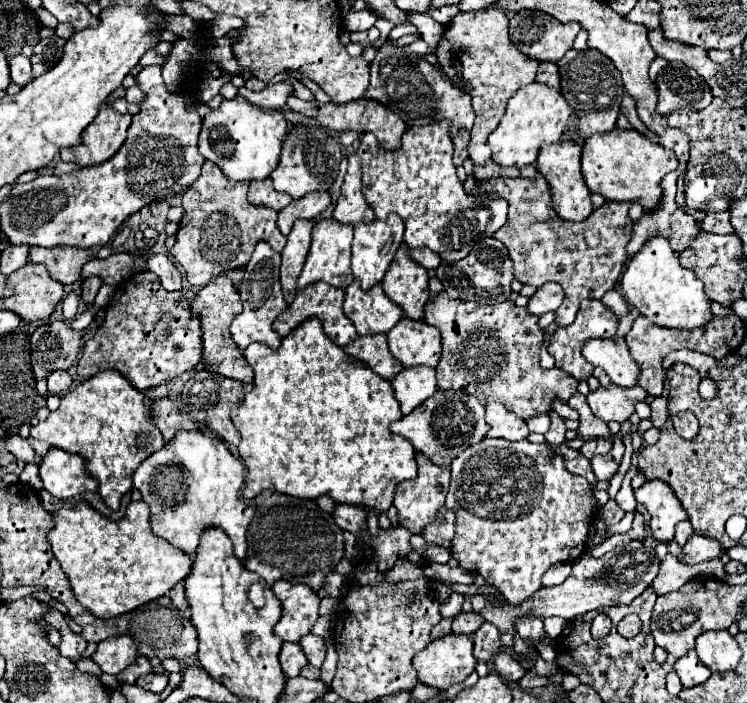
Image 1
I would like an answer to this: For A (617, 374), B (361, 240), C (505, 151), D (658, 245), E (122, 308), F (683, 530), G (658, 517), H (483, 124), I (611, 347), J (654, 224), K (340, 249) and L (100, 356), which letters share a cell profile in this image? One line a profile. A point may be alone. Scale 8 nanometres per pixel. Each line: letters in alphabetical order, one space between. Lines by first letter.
A I
B
C
D
E L
F
G
H
J
K

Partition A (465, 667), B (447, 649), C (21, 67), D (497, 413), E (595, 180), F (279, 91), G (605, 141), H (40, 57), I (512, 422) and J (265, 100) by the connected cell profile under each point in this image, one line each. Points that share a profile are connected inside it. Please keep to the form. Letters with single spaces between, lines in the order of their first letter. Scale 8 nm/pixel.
A B
C
D I
E G
F J
H

